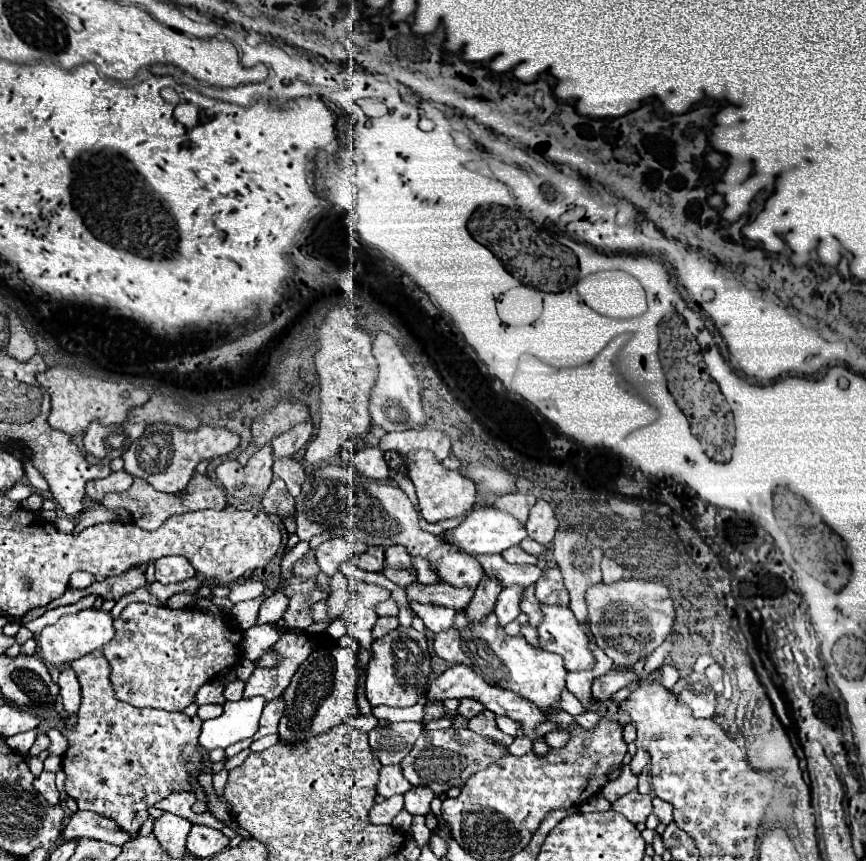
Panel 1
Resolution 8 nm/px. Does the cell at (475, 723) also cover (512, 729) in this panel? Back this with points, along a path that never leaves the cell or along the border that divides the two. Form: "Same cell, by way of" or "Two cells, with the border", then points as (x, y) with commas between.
Two cells, with the border (497, 715), (496, 722), (498, 728), (502, 732), (504, 732), (504, 734), (514, 737)

